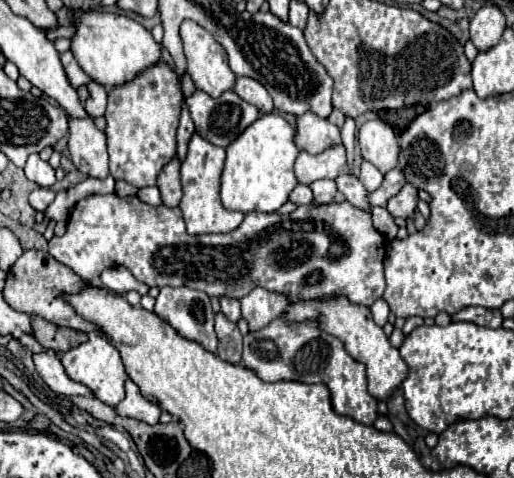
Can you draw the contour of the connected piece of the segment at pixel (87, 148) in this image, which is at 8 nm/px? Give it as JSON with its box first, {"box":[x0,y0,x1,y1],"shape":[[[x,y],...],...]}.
{"box":[69,119,109,179],"shape":[[[69,119],[69,155],[85,177],[105,179],[109,175],[107,135],[99,131],[93,119]]]}

